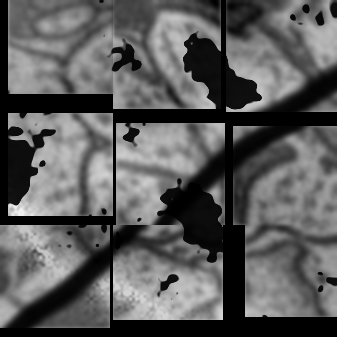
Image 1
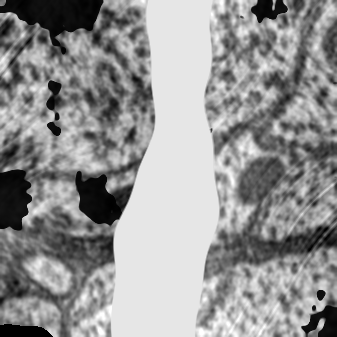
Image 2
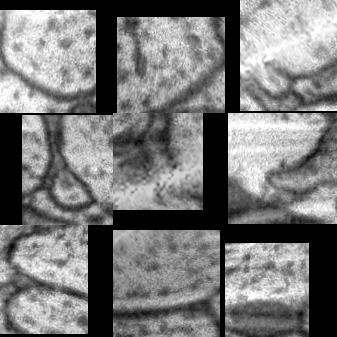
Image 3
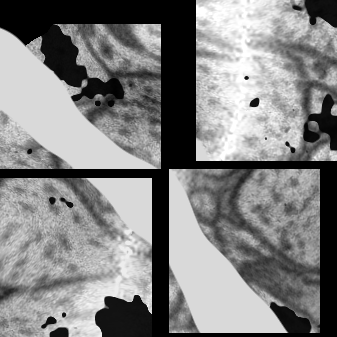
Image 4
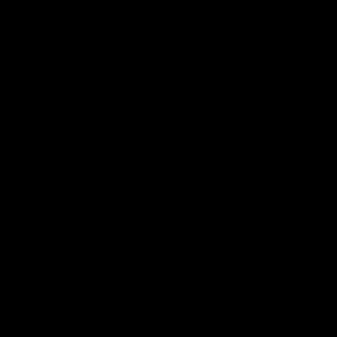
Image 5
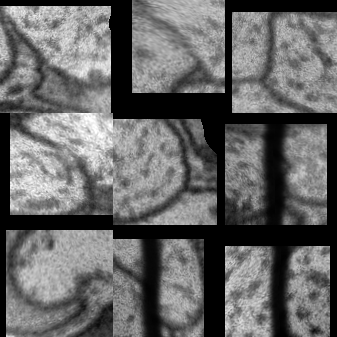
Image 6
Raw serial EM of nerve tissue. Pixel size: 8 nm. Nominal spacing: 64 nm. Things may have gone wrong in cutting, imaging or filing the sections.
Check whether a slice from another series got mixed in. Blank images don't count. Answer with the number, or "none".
2

